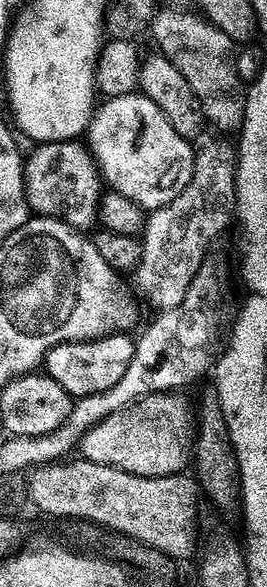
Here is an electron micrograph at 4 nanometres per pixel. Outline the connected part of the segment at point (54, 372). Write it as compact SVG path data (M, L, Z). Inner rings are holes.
M119 334L99 336L96 340L77 340L60 346L52 346L46 352L44 361L45 375L50 376L60 386L64 386L71 398L100 394L120 382L124 378L124 370L134 357L135 341Z

